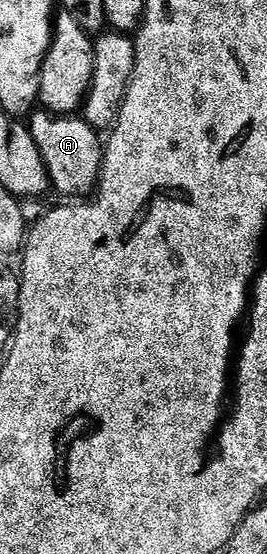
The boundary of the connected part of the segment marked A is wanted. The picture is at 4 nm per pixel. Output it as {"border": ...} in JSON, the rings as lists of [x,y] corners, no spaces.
{"border":[[[45,108],[35,109],[29,115],[28,125],[32,140],[36,142],[36,148],[40,150],[40,156],[44,158],[44,164],[48,168],[51,187],[55,191],[58,189],[62,194],[78,194],[74,196],[89,195],[97,187],[98,173],[102,171],[104,142],[100,137],[99,131],[88,125],[85,117],[73,114],[52,114]]]}

